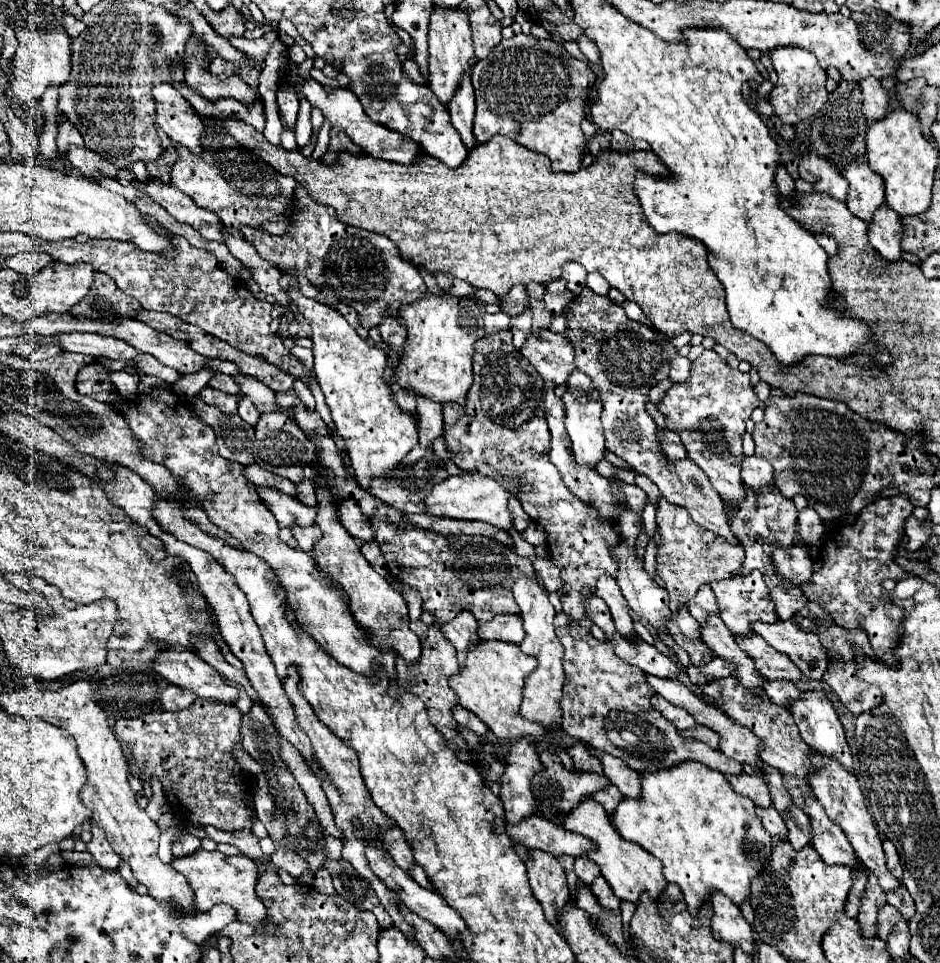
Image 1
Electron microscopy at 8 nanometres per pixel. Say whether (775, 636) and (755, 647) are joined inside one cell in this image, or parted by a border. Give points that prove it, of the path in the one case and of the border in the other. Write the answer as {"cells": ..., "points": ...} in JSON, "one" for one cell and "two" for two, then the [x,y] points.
{"cells":"two","points":[[756,634],[765,639],[777,651],[788,655],[789,659],[794,661],[795,665],[799,667],[802,674]]}

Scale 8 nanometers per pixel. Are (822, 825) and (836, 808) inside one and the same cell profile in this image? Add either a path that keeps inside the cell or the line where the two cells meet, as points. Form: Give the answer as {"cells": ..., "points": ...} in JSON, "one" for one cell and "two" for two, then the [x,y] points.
{"cells":"two","points":[[813,795],[823,806],[827,817],[839,825],[847,834],[847,839],[851,842],[862,867]]}

